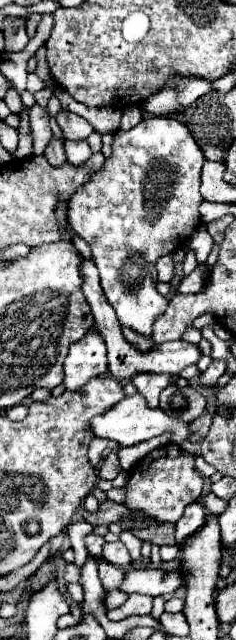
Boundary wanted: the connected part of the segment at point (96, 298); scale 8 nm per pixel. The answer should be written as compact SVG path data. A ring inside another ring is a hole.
M81 259L81 273L83 273L83 293L87 297L87 301L91 303L91 311L93 311L93 317L95 317L95 329L99 329L101 337L105 339L107 343L107 357L109 357L109 373L117 379L117 381L123 381L123 379L131 379L135 377L137 373L169 373L169 375L175 375L179 373L181 369L189 367L189 365L195 365L201 357L201 351L197 345L191 345L191 343L185 343L181 339L177 341L167 341L163 345L155 345L149 353L141 353L137 347L133 347L121 333L121 325L115 317L115 311L111 309L111 305L107 303L107 299L103 297L103 289L99 285L99 271L97 267L89 261L89 259Z

